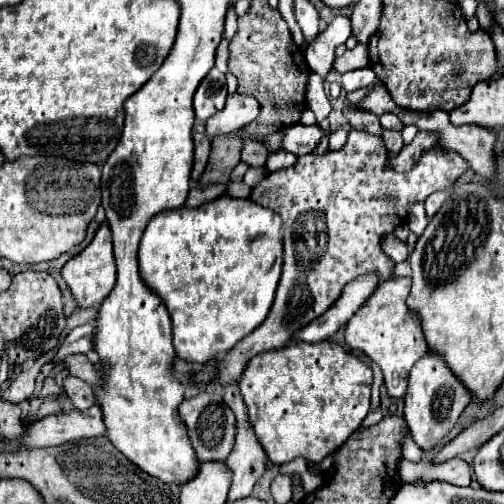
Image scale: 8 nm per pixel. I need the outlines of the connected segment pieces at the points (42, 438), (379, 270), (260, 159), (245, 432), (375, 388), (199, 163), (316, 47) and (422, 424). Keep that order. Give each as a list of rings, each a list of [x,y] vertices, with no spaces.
[[[92,405],[88,411],[68,411],[60,415],[46,415],[36,419],[26,427],[20,445],[22,447],[50,447],[62,445],[76,439],[104,435],[106,425],[102,421],[102,411]]]
[[[350,129],[348,141],[342,149],[330,151],[326,155],[310,153],[310,155],[300,157],[298,163],[288,169],[268,173],[252,189],[250,199],[254,203],[260,203],[262,207],[276,211],[282,217],[282,229],[284,229],[282,277],[280,277],[276,297],[274,297],[274,303],[272,303],[272,309],[266,321],[260,327],[256,327],[250,335],[246,335],[246,339],[242,339],[234,349],[230,349],[218,361],[218,379],[214,379],[214,385],[218,383],[224,387],[230,379],[238,381],[246,367],[246,361],[252,359],[256,353],[280,349],[288,341],[292,341],[294,331],[302,329],[312,319],[326,313],[340,297],[344,285],[348,285],[356,277],[376,271],[376,275],[380,275],[380,281],[392,279],[394,261],[382,251],[382,239],[394,233],[398,225],[406,223],[406,217],[412,205],[426,201],[426,197],[436,191],[444,191],[452,187],[468,169],[470,169],[470,163],[464,157],[460,157],[456,151],[436,145],[428,151],[422,151],[418,163],[414,163],[410,171],[400,173],[388,163],[388,153],[386,153],[382,137],[372,135],[368,131]]]
[[[246,141],[244,149],[242,149],[242,161],[248,163],[250,167],[264,167],[266,159],[268,159],[268,149],[262,143],[254,143],[254,141]]]
[[[232,381],[224,387],[224,403],[234,411],[236,415],[236,441],[234,441],[234,449],[232,453],[228,455],[226,459],[226,465],[232,469],[232,485],[230,485],[230,491],[228,491],[228,499],[240,499],[240,497],[246,497],[252,493],[252,487],[254,483],[264,475],[264,471],[268,469],[270,465],[270,459],[266,455],[266,451],[262,449],[262,445],[258,443],[256,435],[254,435],[254,429],[250,425],[250,419],[248,419],[248,411],[246,411],[246,405],[240,397],[240,391],[238,391],[238,385]]]
[[[351,350],[353,355],[365,361],[373,371],[373,383],[372,383],[372,401],[370,401],[370,411],[374,411],[374,409],[378,409],[378,405],[380,405],[380,387],[383,384],[383,375],[380,368],[370,361],[364,353],[358,350]]]
[[[194,133],[194,169],[192,169],[192,181],[198,181],[204,173],[204,167],[208,163],[210,155],[210,137],[206,133]]]
[[[336,15],[336,19],[322,33],[318,33],[318,37],[314,41],[308,43],[306,63],[322,81],[332,71],[336,47],[346,43],[346,39],[350,35],[352,35],[350,19],[344,17],[344,15]]]
[[[426,351],[426,355],[412,367],[410,379],[408,379],[408,391],[406,391],[406,407],[404,407],[404,419],[410,429],[412,439],[418,443],[420,449],[434,447],[458,421],[464,407],[470,403],[472,395],[464,387],[464,383],[450,371],[446,361],[434,353]]]

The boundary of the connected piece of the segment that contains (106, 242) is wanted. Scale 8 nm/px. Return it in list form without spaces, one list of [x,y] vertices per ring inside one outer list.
[[[100,223],[96,229],[94,239],[84,247],[76,257],[72,257],[64,267],[62,267],[62,277],[72,289],[72,295],[80,307],[100,307],[100,303],[106,299],[106,295],[112,291],[116,283],[116,263],[112,255],[112,235],[108,223]]]

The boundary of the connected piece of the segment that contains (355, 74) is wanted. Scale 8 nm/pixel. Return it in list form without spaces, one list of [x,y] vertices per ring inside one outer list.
[[[362,67],[362,69],[354,69],[342,75],[342,87],[346,91],[356,91],[360,87],[372,85],[376,81],[376,75],[372,71],[372,67]]]

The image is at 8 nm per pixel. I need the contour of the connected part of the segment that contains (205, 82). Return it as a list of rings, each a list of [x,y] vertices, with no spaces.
[[[216,67],[200,81],[194,93],[194,111],[200,121],[206,121],[210,115],[220,111],[226,101],[226,79]]]

